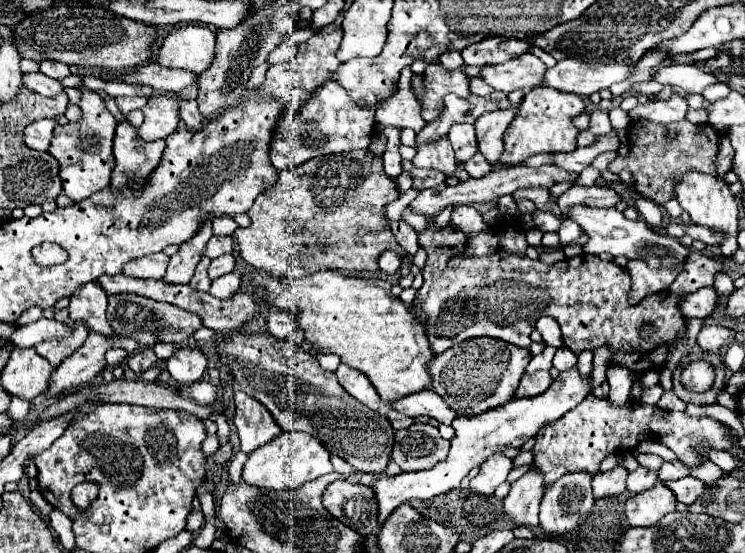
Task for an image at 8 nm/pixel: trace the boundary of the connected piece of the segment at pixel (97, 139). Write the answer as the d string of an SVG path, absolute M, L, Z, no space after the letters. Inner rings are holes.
M80 87L80 93L82 93L82 99L78 107L82 111L82 117L76 123L68 123L62 127L56 125L50 147L48 147L48 153L56 157L60 165L62 189L72 201L82 201L90 197L92 193L110 185L110 175L114 169L112 139L114 139L114 131L118 125L98 93L86 87Z

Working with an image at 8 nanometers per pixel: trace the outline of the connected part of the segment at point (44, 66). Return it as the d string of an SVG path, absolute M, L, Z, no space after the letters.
M42 61L40 71L48 77L54 77L54 79L62 79L62 77L70 75L70 67L66 63L60 63L60 61Z

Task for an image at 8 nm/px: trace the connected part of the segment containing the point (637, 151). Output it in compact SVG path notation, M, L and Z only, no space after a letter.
M686 119L678 121L674 125L678 137L672 143L668 143L662 137L662 129L658 129L656 133L650 133L652 131L650 127L656 131L656 127L660 127L660 125L650 123L650 121L632 121L632 125L628 129L628 133L630 133L628 155L626 157L616 157L608 165L608 169L612 173L618 173L622 169L630 169L634 173L634 179L636 179L636 191L642 193L646 199L652 199L658 205L672 199L672 185L676 183L676 177L680 177L680 173L686 173L688 169L696 169L700 173L716 173L714 159L716 159L720 137L718 137L718 131L712 129L708 123L694 125Z

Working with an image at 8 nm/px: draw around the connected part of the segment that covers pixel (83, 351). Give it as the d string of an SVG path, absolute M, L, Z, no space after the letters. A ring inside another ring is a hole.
M90 333L88 339L84 341L84 345L82 345L80 349L76 349L76 353L68 355L68 357L58 365L58 369L52 373L52 383L50 383L48 393L44 393L44 395L32 399L32 403L34 403L36 407L52 405L52 403L58 401L64 393L68 393L68 389L76 389L76 387L80 387L80 385L88 385L88 383L106 367L104 355L106 355L108 349L112 348L123 348L129 353L134 353L134 351L138 349L138 341L134 341L134 339L131 338L118 337L118 335L112 339L112 337L106 337L106 335L102 335L102 333Z

